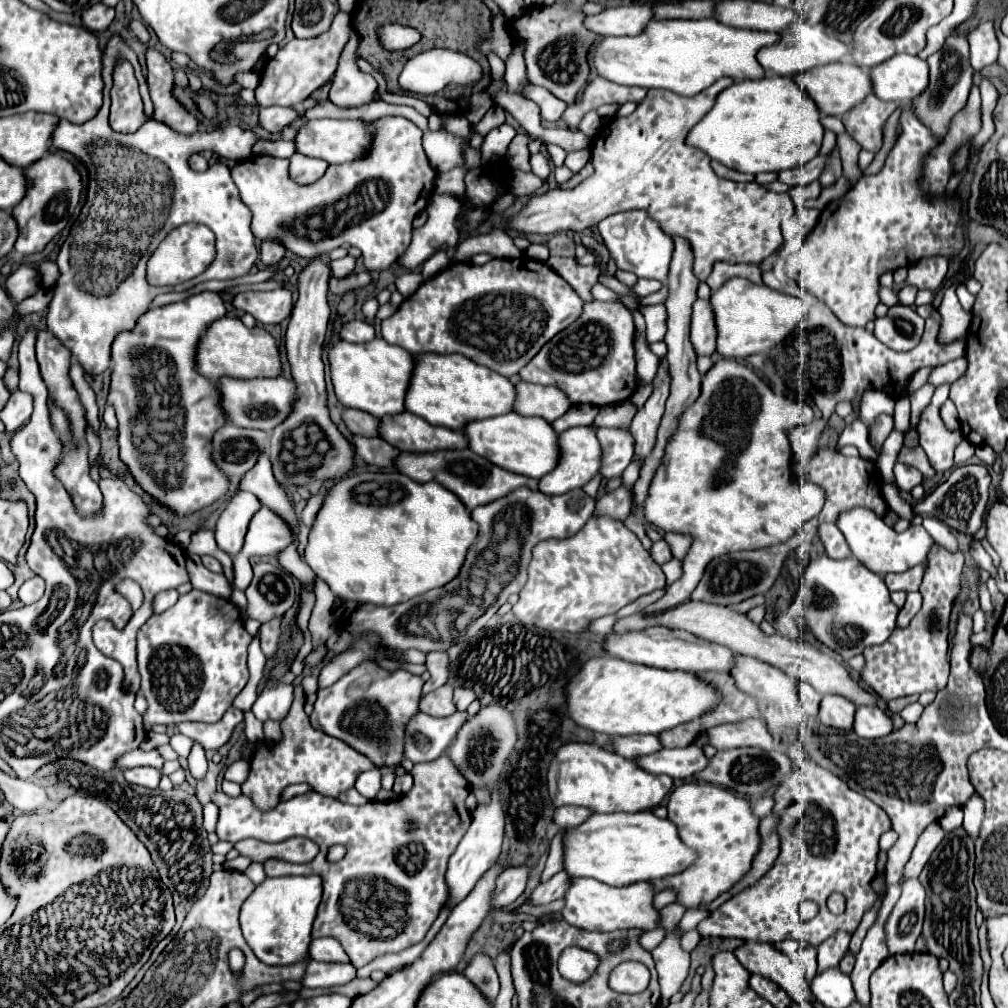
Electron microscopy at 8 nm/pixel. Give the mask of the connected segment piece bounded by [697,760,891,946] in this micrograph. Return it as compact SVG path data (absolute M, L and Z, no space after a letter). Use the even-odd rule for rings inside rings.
M813 760L793 770L793 774L775 790L773 800L775 800L773 814L779 820L777 834L781 840L781 852L773 868L763 876L763 880L757 880L753 888L745 888L745 892L735 894L723 906L713 910L705 920L701 920L697 930L701 932L701 936L723 936L723 938L741 938L741 940L757 940L757 942L761 940L773 944L793 938L799 942L809 942L813 946L833 936L837 928L853 934L857 930L857 924L861 922L861 916L869 912L869 906L873 906L879 896L871 888L871 880L877 874L879 838L883 832L891 830L889 816L883 812L883 808L879 808L859 792L851 790L839 776L821 768ZM831 892L841 892L847 898L847 910L841 916L833 916L825 906L825 900ZM805 900L815 902L819 906L819 912L815 918L807 922L797 922L793 914L797 910L797 904Z

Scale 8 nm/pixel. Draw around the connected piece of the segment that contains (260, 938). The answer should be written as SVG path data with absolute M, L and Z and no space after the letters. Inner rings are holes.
M279 876L259 884L241 908L243 938L265 964L293 964L307 956L311 924L321 902L321 880L317 876Z

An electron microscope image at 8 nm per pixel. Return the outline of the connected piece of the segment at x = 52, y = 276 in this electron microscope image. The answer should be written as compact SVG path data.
M43 262L41 266L39 266L39 272L41 272L41 278L43 278L43 286L45 288L51 288L55 282L57 282L57 278L59 278L59 270L57 270L57 264L53 264L53 262Z

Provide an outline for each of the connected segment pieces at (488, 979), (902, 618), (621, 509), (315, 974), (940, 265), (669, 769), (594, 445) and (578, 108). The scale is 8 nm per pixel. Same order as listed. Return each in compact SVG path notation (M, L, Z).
M477 954L473 962L463 972L481 992L485 992L487 998L495 998L499 994L499 978L491 964L491 960L485 954Z
M909 592L907 594L907 602L901 608L901 612L899 612L897 628L907 628L909 622L911 622L911 618L919 612L919 608L921 608L921 594L919 592Z
M617 488L611 494L605 494L597 500L593 516L609 516L615 520L625 520L631 508L631 494L625 488Z
M311 960L305 976L301 978L301 984L305 988L327 988L327 986L337 986L337 984L347 984L355 978L355 968L353 964L323 964Z
M929 258L929 260L919 260L917 264L909 266L909 276L905 284L913 284L919 290L923 288L939 288L945 280L949 262L947 258Z
M689 744L685 748L663 748L657 754L641 756L635 762L651 774L667 774L671 778L693 778L697 772L707 768L709 758L699 746Z
M577 426L577 428L569 428L561 432L559 446L561 446L561 464L557 464L557 468L545 474L545 478L541 478L539 482L539 490L543 494L565 494L569 490L583 488L595 476L601 476L601 444L595 436L593 426Z
M595 78L589 82L589 86L585 88L583 96L573 104L567 106L563 120L567 122L569 128L577 128L579 122L583 120L583 116L593 110L599 108L603 104L625 104L625 102L641 102L647 94L647 88L633 88L633 86L619 86L613 84L611 80L605 78Z

